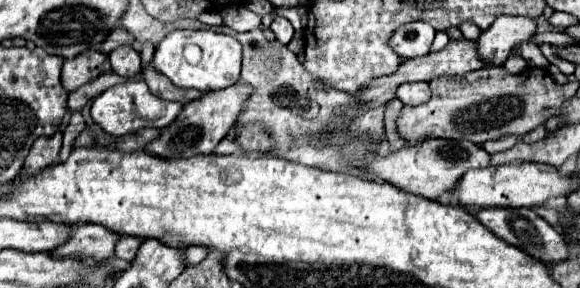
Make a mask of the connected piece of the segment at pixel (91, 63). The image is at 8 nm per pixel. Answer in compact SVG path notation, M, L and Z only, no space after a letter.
M87 50L71 60L65 60L63 70L61 70L61 84L67 92L77 90L79 86L95 80L97 76L103 74L103 64L105 64L105 54L97 50Z

